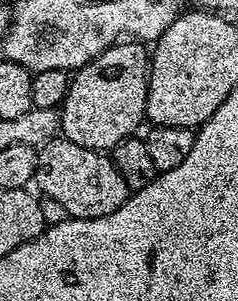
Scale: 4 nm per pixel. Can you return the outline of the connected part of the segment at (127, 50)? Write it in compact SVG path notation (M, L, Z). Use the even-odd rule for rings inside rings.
M121 40L111 45L102 55L98 55L90 63L75 70L71 74L68 93L58 112L60 115L60 133L70 143L78 143L78 147L90 147L101 151L111 151L122 139L133 136L140 124L145 124L146 95L148 94L148 67L150 53L143 44Z

